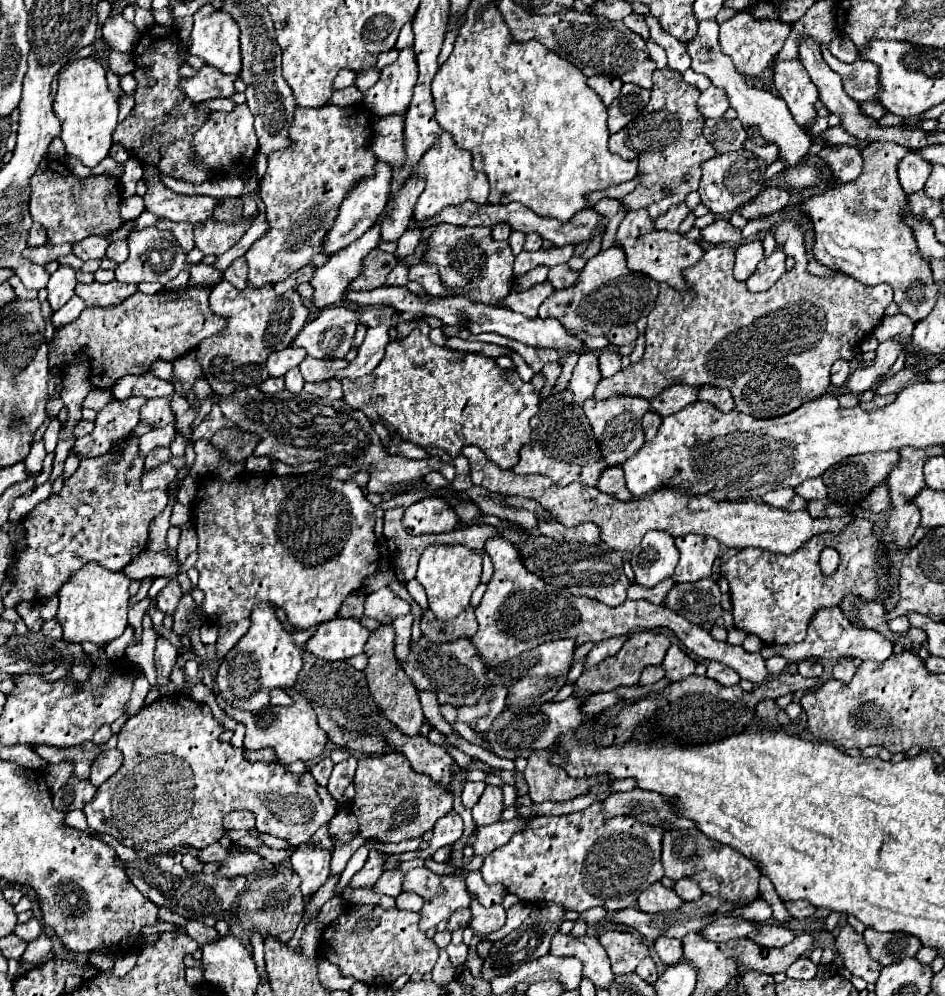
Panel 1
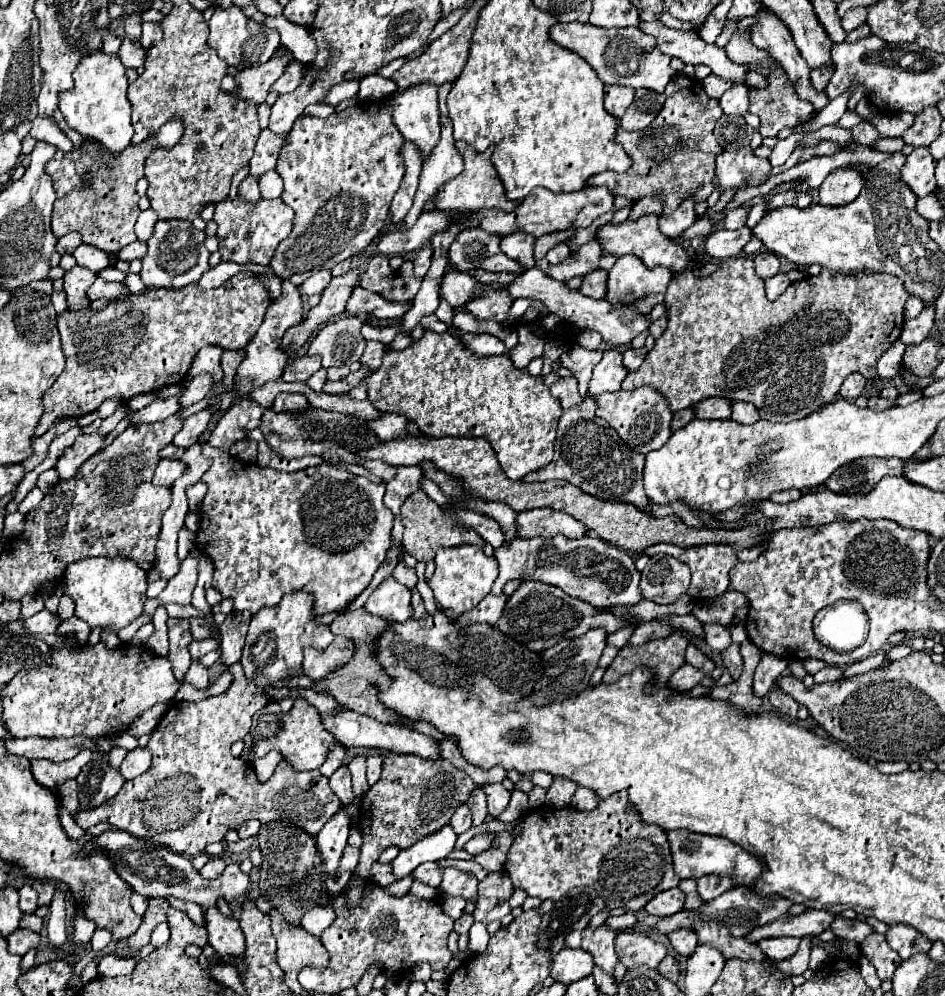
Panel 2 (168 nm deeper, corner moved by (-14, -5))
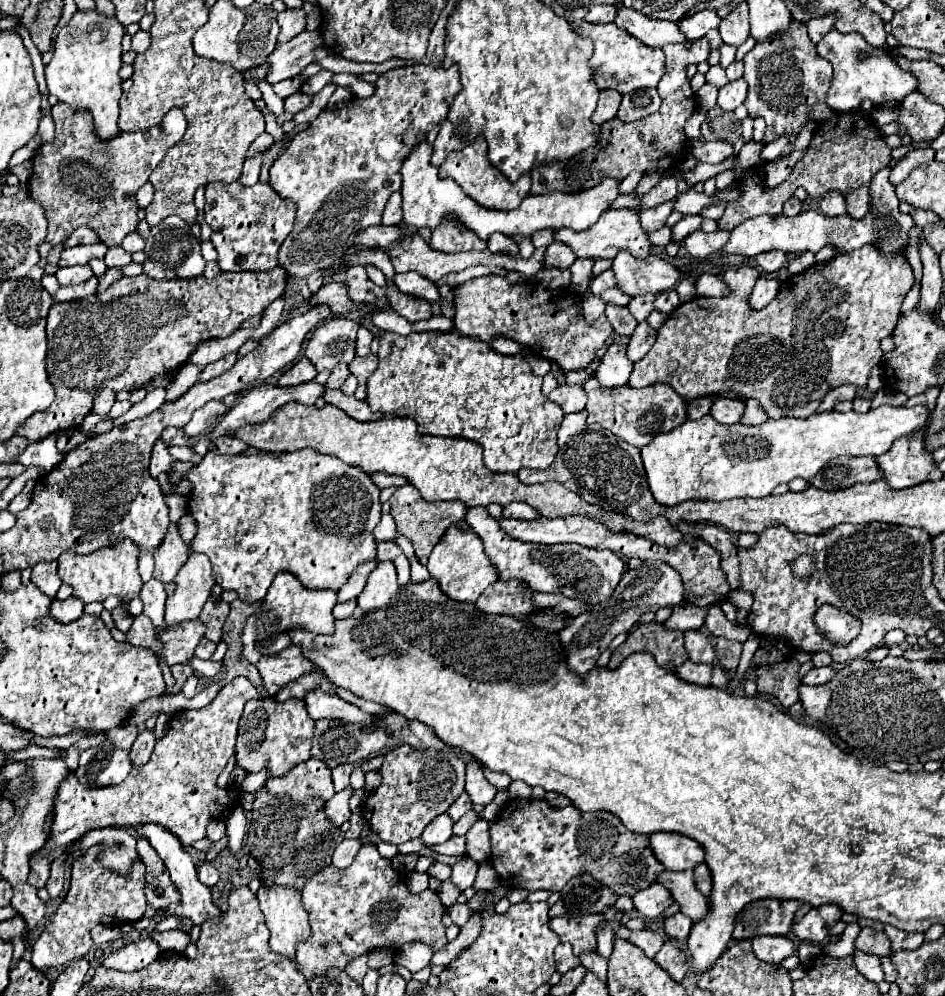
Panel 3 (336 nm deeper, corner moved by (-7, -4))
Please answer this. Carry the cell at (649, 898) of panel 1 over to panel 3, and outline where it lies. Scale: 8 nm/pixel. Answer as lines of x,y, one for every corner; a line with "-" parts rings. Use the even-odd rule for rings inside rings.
657,882
657,884
637,892
633,898
633,904
645,918
657,918
657,916
661,916
661,912
667,906
673,904
673,896
663,884

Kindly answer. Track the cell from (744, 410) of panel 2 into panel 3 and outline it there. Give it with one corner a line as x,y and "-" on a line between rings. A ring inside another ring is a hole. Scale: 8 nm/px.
745,400
745,410
743,410
743,418
741,422
747,426
755,426
755,424
763,424
767,420
767,414
763,412
763,408
759,406
759,402
755,400

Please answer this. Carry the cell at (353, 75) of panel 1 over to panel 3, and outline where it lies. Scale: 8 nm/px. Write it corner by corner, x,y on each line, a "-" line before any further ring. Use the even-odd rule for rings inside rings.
295,92
285,100
285,112
297,114
301,110
305,110
307,106
311,106
313,102
313,94
305,94
305,92

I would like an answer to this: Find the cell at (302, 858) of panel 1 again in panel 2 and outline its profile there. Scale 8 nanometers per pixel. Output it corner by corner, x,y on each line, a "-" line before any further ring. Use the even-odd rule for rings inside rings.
340,807
338,813
326,823
326,827
322,827
322,831
316,835
316,843
324,859
326,875
336,873
338,869
338,861
348,841
348,831
350,831
350,817
344,811
344,807

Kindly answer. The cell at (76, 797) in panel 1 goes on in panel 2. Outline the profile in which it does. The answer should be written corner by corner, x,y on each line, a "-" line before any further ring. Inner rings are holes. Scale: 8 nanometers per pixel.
106,759
86,763
76,781
78,781
80,807
90,807
90,809
114,797
114,793
120,791
120,787
126,783
122,773
110,767

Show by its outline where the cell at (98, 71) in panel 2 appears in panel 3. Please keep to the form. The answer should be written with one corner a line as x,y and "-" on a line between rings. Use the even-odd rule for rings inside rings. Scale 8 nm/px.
75,12
55,40
55,54
45,66
47,90
59,102
73,110
87,110
93,116
97,138
109,140
119,134
119,98
121,98
121,38
125,28
117,20
109,20
99,12

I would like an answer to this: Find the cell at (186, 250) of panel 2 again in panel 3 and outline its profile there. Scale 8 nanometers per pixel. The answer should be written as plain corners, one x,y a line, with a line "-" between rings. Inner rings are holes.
167,216
159,226
151,228
145,246
147,260
143,262
143,274
155,280
171,280
171,278
195,278
205,270
205,260
201,256
201,242
193,236
187,222
179,216

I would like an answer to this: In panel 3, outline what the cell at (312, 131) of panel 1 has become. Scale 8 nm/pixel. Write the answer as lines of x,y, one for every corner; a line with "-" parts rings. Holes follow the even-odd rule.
415,64
389,70
375,82
375,94
371,98
353,98
337,110
323,110
307,130
293,136
287,150
269,170
271,188
283,200
291,200
297,206
295,226
279,248
279,266
287,270
289,278
303,280
315,270
333,266
347,254
355,238
367,226
381,224
381,214
389,196
401,186
401,162
437,122
445,120
449,102
461,90
457,74
457,66
443,68
443,64

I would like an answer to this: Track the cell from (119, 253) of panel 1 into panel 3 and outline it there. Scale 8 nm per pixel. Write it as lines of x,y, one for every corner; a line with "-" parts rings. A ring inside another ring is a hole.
131,232
125,236
125,240
121,242
121,248
127,252
127,254
133,254
133,252
139,252
145,248
145,240
137,234
137,232

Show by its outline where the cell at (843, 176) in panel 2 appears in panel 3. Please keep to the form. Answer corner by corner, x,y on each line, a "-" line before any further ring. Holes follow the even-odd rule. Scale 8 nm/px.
831,190
831,194
825,194
819,206
825,216
839,216
845,214
847,210
847,202
843,202
843,194
835,194
835,190

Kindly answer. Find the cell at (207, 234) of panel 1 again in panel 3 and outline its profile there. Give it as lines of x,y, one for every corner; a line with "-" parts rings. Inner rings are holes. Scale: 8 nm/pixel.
213,182
205,188
205,222
211,226
211,242
219,254
217,264
225,272
239,270
271,270
277,266
277,250
293,228
295,204
283,200
269,184
255,184
253,188
239,182

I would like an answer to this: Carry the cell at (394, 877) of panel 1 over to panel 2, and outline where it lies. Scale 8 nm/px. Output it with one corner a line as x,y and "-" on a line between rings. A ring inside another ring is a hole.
422,863
418,869
414,869
414,879
430,885
430,887
438,887
442,883
442,867
438,863

